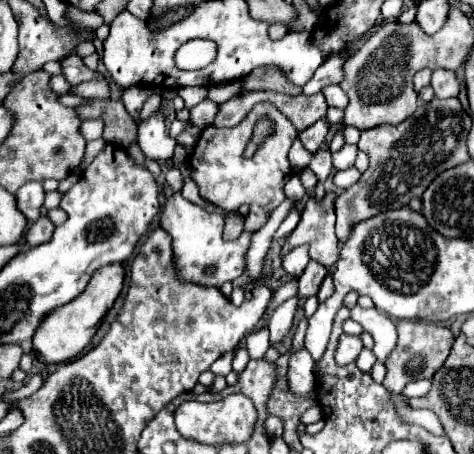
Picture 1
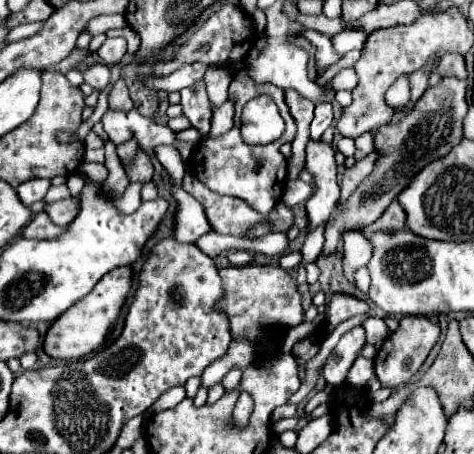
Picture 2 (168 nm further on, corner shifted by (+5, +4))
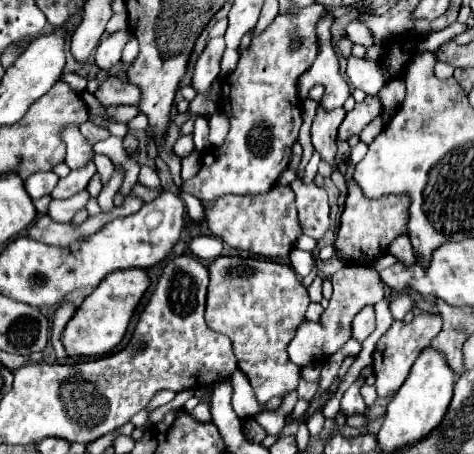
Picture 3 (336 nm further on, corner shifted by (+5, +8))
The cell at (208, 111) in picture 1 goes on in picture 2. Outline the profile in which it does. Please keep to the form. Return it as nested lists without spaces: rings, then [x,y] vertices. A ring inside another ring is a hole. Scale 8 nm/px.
[[[209,68],[203,76],[203,82],[207,86],[209,102],[213,108],[221,106],[227,100],[227,88],[233,80],[233,74],[229,68]]]

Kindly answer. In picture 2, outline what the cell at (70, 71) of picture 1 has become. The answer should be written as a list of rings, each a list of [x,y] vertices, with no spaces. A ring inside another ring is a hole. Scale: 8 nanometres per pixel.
[[[89,64],[87,68],[81,70],[81,74],[83,74],[83,80],[95,90],[101,90],[109,84],[109,68],[105,64]]]

